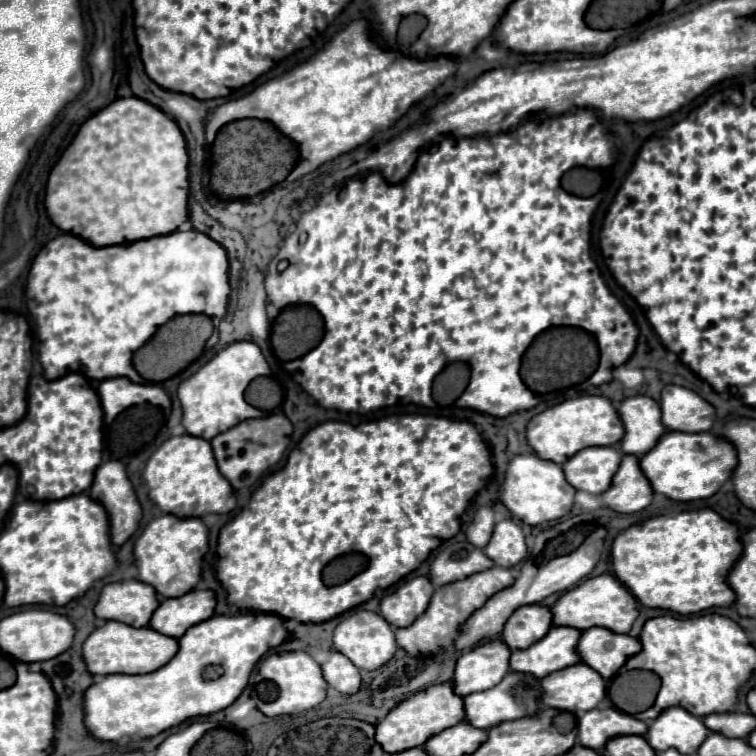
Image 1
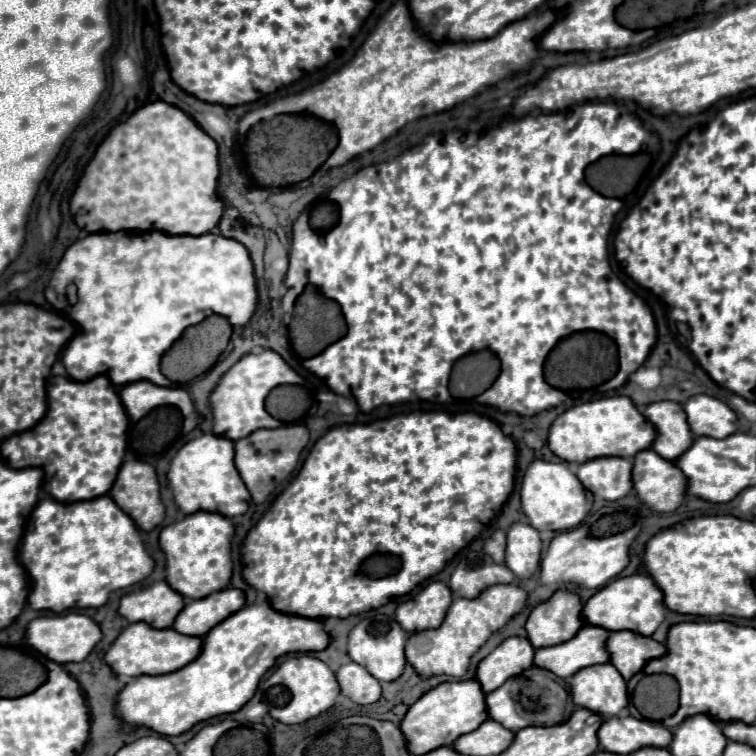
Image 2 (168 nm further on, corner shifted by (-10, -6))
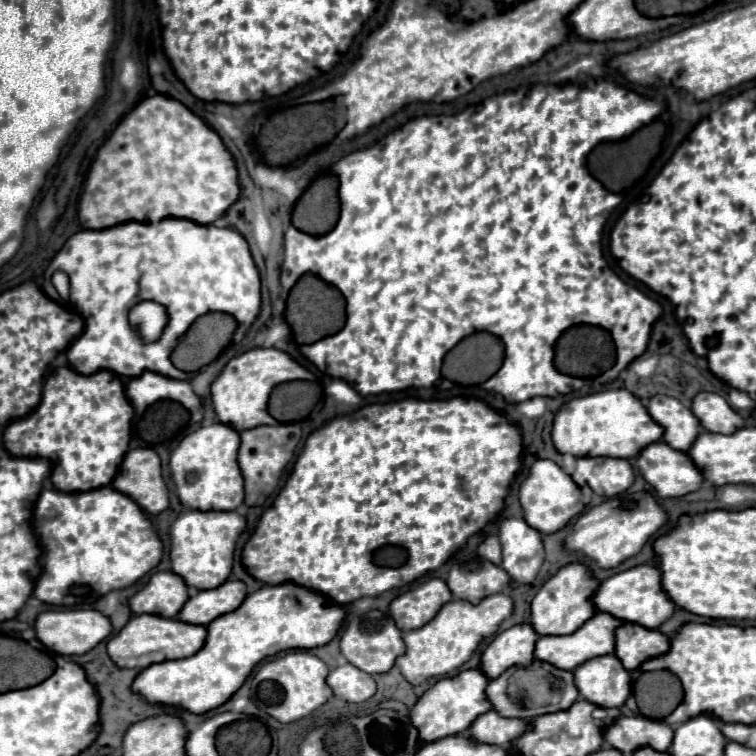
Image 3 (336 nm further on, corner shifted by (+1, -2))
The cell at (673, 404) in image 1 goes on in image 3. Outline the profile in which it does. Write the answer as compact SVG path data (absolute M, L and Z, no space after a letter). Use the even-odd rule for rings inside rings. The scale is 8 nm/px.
M699 392L691 402L691 410L707 432L733 434L743 426L743 418L731 410L723 396L713 392Z

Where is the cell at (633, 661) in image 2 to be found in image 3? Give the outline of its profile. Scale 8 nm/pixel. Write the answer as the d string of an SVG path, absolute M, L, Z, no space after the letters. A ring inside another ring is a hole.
M625 622L615 630L615 656L625 670L639 668L645 660L669 650L669 638L657 630Z

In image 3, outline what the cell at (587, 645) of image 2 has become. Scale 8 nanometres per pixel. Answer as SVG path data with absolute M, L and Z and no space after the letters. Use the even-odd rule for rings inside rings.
M597 612L593 618L589 618L579 630L567 636L541 636L535 644L535 658L549 662L561 670L575 670L579 664L583 664L589 658L605 656L613 652L613 630L623 624L621 620L613 618L611 614Z

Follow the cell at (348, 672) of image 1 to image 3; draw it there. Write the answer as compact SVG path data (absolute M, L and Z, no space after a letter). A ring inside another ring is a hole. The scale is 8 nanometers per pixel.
M353 664L339 666L329 672L327 684L333 694L345 702L365 702L375 694L375 680L371 674L355 668Z

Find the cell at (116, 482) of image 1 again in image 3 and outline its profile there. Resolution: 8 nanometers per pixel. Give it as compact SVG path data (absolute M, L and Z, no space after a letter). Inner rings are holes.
M151 448L129 450L111 486L133 498L147 516L157 516L169 504L167 486L161 478L161 460Z

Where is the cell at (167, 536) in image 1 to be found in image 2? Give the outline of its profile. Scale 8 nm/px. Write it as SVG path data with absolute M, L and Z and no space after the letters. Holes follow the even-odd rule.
M196 512L186 516L184 520L166 526L160 532L160 546L166 554L166 580L168 584L180 592L184 598L206 598L212 592L224 590L232 578L232 538L234 538L234 522L216 512Z

